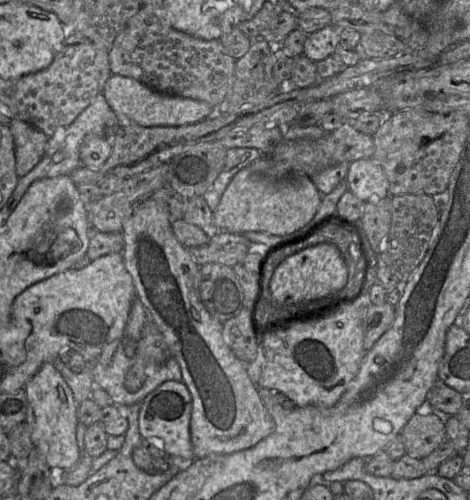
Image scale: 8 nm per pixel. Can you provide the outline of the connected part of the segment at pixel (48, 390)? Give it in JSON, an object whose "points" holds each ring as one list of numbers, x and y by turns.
{"points":[[52,362,44,363,37,373,27,382,25,391,28,399,26,422,29,425,34,446,46,455,50,468,67,470,80,459,76,440,78,405,73,392]]}

